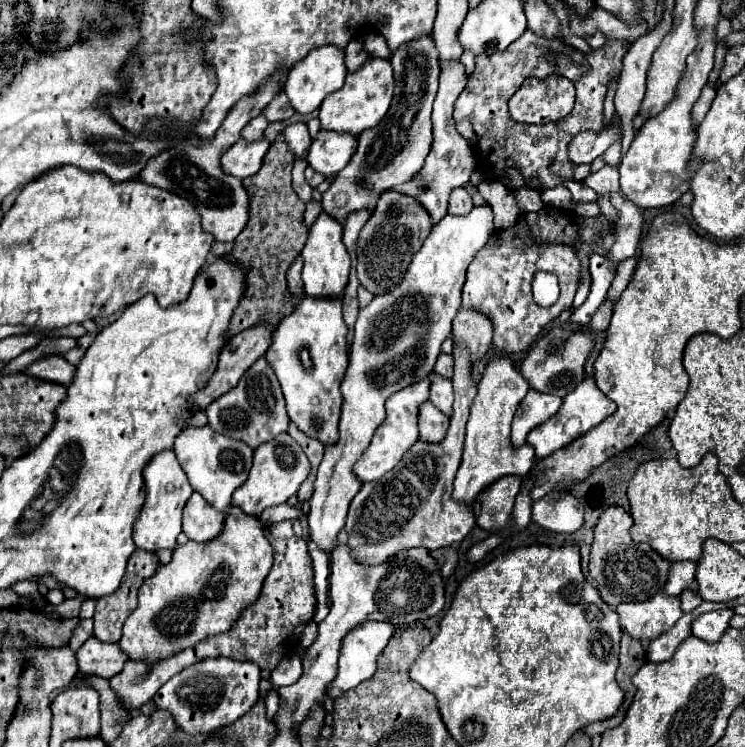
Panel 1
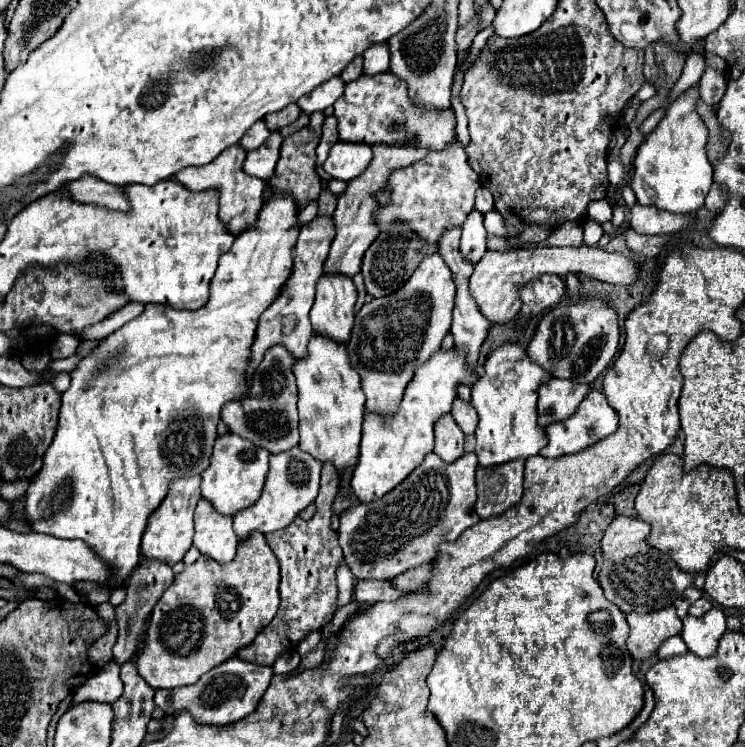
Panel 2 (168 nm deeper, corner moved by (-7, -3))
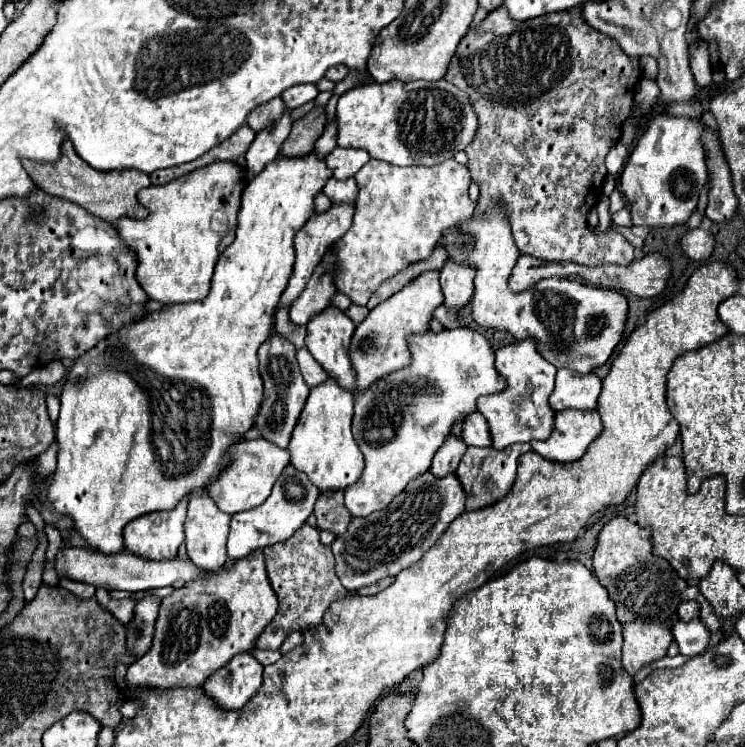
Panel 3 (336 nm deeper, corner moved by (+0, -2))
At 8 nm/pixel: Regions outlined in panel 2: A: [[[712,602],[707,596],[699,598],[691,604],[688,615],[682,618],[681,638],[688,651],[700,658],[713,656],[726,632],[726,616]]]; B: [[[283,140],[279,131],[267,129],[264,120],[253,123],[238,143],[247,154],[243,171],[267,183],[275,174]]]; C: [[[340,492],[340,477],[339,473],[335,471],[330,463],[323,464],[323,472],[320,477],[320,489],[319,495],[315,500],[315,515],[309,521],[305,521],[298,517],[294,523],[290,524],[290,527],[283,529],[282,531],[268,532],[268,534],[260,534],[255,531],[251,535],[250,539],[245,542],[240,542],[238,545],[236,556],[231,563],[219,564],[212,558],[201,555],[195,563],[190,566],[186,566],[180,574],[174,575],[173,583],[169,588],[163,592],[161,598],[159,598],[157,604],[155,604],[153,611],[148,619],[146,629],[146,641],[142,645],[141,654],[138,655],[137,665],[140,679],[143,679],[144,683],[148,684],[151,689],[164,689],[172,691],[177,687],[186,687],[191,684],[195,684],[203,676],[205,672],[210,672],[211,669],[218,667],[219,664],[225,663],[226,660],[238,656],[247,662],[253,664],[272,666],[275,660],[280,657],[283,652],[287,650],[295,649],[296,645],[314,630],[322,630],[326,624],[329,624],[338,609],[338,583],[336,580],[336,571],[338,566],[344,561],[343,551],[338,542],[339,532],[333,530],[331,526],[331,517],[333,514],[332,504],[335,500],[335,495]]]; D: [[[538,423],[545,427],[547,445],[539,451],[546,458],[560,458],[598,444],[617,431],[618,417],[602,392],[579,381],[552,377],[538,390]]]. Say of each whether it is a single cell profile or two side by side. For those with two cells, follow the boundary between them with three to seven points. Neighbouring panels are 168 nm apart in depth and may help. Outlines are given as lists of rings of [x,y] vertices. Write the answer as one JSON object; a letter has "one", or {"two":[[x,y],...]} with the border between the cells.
{"A":{"two":[[714,607],[711,607],[698,617],[687,615]]},"B":{"two":[[270,131],[261,145],[246,152]]},"C":{"two":[[265,535],[266,543],[279,564],[278,610],[252,642],[242,647],[237,654]]},"D":{"two":[[592,388],[569,417],[552,422],[545,427]]}}

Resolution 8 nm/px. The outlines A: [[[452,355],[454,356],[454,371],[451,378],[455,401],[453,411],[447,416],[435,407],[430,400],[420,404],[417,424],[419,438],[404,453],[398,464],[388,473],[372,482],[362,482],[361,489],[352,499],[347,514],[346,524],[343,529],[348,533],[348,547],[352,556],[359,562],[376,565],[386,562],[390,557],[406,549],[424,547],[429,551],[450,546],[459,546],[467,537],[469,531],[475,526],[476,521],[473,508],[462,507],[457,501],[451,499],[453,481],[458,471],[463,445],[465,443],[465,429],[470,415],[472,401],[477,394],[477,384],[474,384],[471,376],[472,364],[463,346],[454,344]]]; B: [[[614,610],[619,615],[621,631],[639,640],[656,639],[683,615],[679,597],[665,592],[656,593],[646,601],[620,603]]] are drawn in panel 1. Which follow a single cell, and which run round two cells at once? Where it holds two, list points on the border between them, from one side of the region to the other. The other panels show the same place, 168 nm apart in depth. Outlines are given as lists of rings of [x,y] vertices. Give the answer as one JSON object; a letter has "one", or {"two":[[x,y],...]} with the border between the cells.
{"A":{"two":[[449,416],[448,427],[441,440],[430,442],[418,438]]},"B":"one"}

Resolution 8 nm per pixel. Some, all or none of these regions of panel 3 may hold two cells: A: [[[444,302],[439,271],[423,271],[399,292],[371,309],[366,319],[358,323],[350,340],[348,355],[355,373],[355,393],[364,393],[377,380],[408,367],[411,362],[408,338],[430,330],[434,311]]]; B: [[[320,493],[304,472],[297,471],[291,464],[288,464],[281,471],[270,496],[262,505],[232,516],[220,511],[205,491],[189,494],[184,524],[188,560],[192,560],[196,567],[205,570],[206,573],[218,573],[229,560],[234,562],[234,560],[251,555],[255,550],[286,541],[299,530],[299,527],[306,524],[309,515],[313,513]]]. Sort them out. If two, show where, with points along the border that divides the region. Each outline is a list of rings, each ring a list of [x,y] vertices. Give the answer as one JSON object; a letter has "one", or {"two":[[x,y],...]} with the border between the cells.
{"A":"one","B":{"two":[[231,516],[226,540],[226,553],[229,559]]}}

